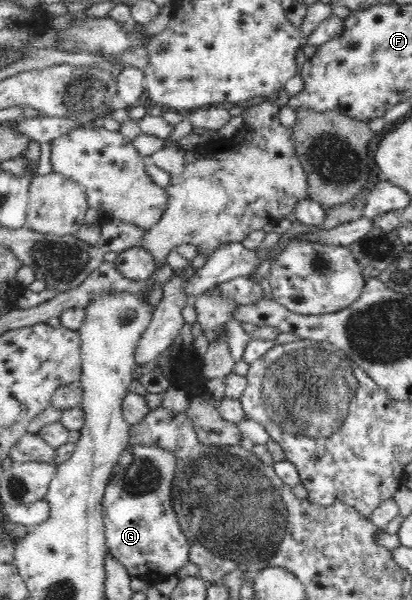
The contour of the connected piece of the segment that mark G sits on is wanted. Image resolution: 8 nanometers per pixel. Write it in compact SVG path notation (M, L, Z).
M136 444L122 454L105 489L102 499L105 543L108 553L122 563L131 577L157 584L189 563L191 546L173 510L171 483L176 457L155 445Z

